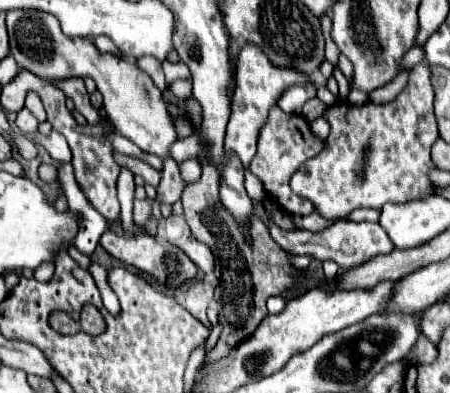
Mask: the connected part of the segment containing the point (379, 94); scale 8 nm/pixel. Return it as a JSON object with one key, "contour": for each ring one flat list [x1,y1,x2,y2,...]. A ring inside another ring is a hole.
{"contour":[[411,69,401,71,390,83,372,91,369,100,375,104,383,104,395,99,407,85,410,72]]}

